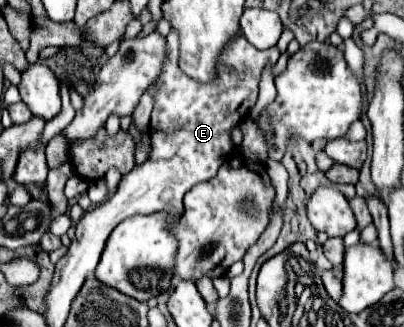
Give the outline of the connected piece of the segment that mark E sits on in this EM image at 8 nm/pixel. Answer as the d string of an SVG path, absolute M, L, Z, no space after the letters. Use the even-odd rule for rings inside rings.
M171 32L167 36L167 60L157 82L151 84L155 86L153 114L149 126L153 158L149 158L141 166L135 166L129 174L121 178L117 194L113 194L117 198L117 204L111 204L107 200L105 204L99 204L97 208L83 214L77 224L75 240L69 246L71 260L87 262L91 264L91 268L95 268L111 230L125 218L137 214L153 214L161 210L181 214L185 192L189 192L199 182L211 180L217 174L219 166L227 160L227 156L231 156L233 144L229 134L235 128L233 124L241 118L239 106L243 104L243 100L247 100L247 96L259 92L263 68L273 66L279 58L277 48L257 50L243 36L237 36L219 60L219 76L209 84L201 84L179 70L177 50L177 34Z

